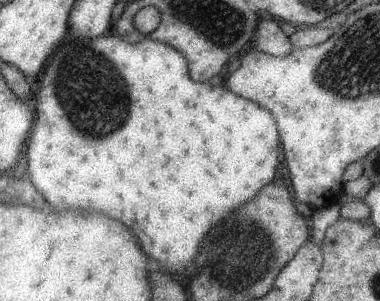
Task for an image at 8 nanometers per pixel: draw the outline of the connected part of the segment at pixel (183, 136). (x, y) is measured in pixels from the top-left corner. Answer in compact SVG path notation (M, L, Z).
M113 31L93 38L74 39L73 42L53 49L43 72L43 86L37 92L37 98L32 100L34 119L27 138L27 179L34 189L49 202L53 212L61 212L67 208L87 208L97 210L121 224L125 224L133 236L137 238L139 248L160 264L161 272L171 274L182 272L187 264L194 262L193 258L199 252L201 240L207 236L207 232L223 220L227 214L231 214L241 202L253 198L265 184L269 184L275 176L277 168L277 150L279 150L279 134L273 116L268 110L261 108L259 104L233 96L223 86L199 84L191 82L187 76L187 62L183 55L168 44L150 41L145 38L139 42L127 42L119 38Z

